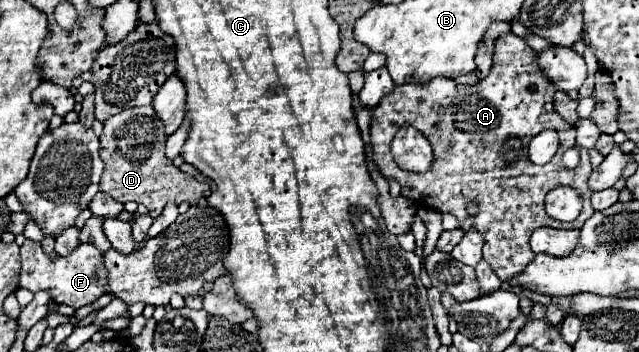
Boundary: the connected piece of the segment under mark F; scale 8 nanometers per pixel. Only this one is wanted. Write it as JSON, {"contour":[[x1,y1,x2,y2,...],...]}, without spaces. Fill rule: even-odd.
{"contour":[[25,239,25,243,21,245,21,287,29,289,31,293,37,293,39,289,43,291,51,291,53,301,57,301,59,305,71,305,75,309,93,303,95,299,99,299,103,295,103,287,105,287,105,267,103,267,103,255,97,247,91,247,87,243,81,243,69,257,47,257,41,249,39,243]]}

